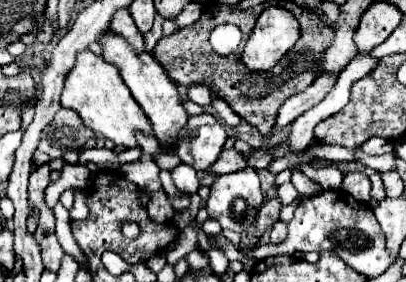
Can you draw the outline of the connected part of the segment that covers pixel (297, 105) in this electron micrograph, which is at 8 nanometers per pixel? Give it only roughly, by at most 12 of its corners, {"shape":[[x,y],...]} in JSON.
{"shape":[[319,76],[307,90],[283,102],[275,128],[283,130],[319,104],[335,80]]}

